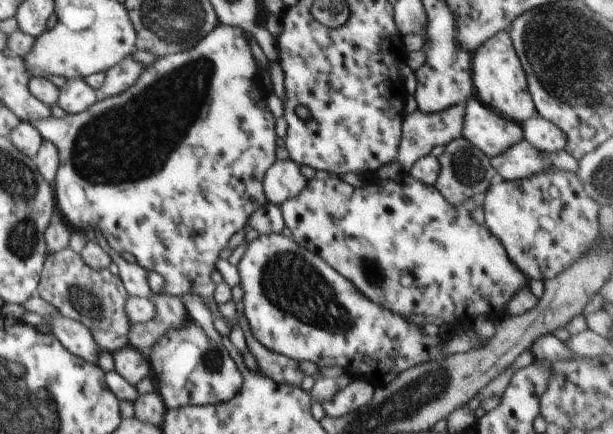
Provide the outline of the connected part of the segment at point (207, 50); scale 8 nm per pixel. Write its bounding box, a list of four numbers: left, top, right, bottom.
[27,24,277,318]

